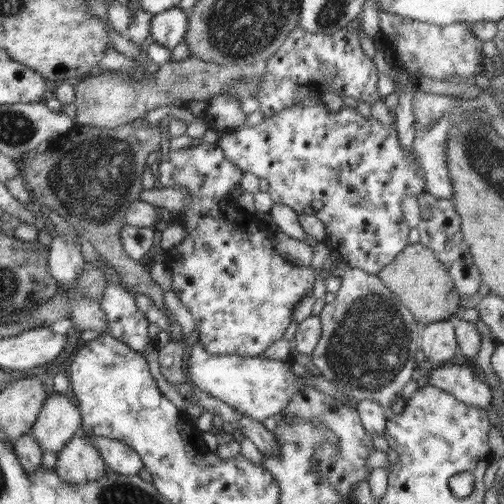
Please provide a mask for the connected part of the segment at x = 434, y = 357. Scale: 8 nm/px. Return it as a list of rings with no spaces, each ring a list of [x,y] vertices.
[[[453,320],[427,324],[420,331],[420,356],[435,365],[445,364],[458,350]]]

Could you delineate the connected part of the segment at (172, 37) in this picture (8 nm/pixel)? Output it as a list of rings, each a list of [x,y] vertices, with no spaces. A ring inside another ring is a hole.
[[[179,7],[154,14],[149,30],[154,43],[174,49],[188,33],[189,11]]]

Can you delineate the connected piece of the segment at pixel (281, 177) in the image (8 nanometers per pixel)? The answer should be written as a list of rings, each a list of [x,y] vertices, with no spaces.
[[[294,103],[256,126],[224,133],[218,144],[226,159],[238,165],[244,174],[248,172],[268,182],[268,192],[275,203],[289,206],[298,215],[317,216],[326,227],[323,242],[330,251],[338,252],[350,267],[377,275],[409,243],[402,198],[417,197],[426,191],[419,159],[413,150],[403,150],[396,128],[395,124],[380,123],[376,117],[364,117],[348,106],[331,112],[324,104],[304,106]]]

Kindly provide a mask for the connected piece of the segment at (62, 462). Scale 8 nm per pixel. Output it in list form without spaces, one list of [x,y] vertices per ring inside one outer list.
[[[80,430],[58,452],[55,470],[70,483],[87,483],[102,477],[108,468],[90,435]]]

